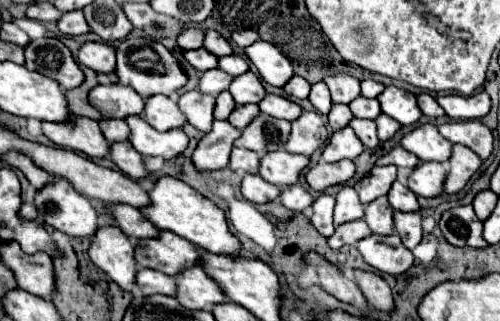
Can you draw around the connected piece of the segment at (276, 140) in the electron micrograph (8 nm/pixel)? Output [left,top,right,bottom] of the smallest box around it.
[236,114,290,154]

